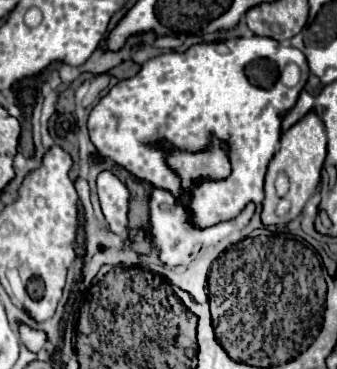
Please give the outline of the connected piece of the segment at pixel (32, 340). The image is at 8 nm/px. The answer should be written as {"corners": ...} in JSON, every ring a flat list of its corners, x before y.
{"corners":[[18,323,18,333,20,333,22,343,24,343,30,351,34,351,34,353,38,353,38,351,46,345,46,341,48,341,48,337,46,337,44,331,32,329,32,327,24,325,24,323]]}

